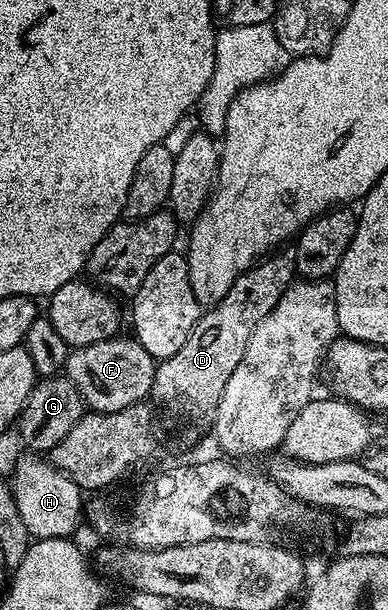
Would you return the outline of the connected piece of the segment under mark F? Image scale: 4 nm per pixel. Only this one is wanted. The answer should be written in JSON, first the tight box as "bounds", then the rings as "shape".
{"bounds":[63,334,154,412],"shape":[[[118,334],[110,340],[72,349],[65,359],[63,372],[84,398],[86,409],[118,412],[132,404],[142,403],[152,393],[154,367],[153,356],[139,346],[136,338],[129,334]]]}

